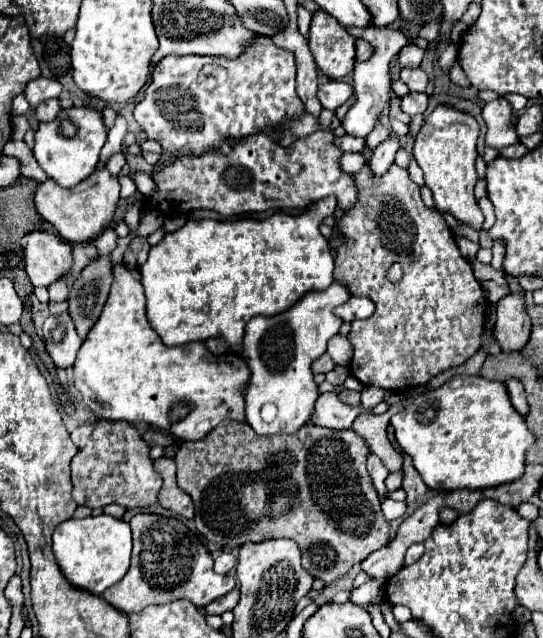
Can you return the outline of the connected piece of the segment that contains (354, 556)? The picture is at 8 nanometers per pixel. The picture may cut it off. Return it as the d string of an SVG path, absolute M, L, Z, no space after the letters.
M226 423L226 425L218 425L210 435L206 435L202 441L186 441L180 445L174 461L176 461L176 477L178 477L178 485L180 489L184 489L192 501L194 501L194 507L196 507L196 529L210 541L210 543L216 543L220 547L226 547L226 549L234 549L234 547L240 547L244 545L246 541L264 541L264 539L292 539L298 543L300 551L302 551L302 567L312 575L312 577L318 577L324 581L324 585L330 585L334 579L346 575L352 565L356 563L362 563L372 551L380 549L382 545L386 545L388 541L388 521L384 519L382 511L380 511L380 497L372 485L372 479L366 471L366 455L370 451L366 449L366 445L362 445L362 441L358 441L358 437L354 437L354 431L348 429L348 431L332 431L332 429L326 429L326 427L318 427L318 425L312 425L312 423L306 423L298 433L294 433L294 437L290 435L284 435L284 433L278 433L278 435L256 435L254 429L250 429L250 425L246 423Z

